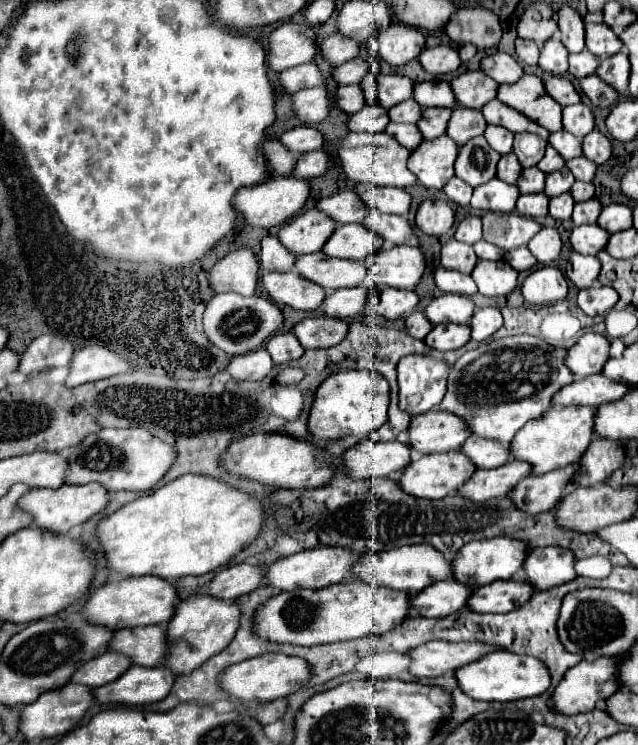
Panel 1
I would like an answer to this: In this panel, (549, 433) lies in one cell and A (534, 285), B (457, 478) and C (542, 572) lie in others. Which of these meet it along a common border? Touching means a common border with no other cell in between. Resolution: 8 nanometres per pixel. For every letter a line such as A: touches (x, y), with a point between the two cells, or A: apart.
A: apart
B: apart
C: apart

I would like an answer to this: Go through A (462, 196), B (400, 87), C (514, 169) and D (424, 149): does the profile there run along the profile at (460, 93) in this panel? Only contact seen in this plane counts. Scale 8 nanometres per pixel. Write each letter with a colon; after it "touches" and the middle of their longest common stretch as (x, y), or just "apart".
A: apart
B: apart
C: apart
D: apart

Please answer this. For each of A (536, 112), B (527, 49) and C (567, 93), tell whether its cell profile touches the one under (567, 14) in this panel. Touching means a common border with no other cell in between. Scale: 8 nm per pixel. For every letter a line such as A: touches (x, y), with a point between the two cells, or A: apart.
A: apart
B: apart
C: apart

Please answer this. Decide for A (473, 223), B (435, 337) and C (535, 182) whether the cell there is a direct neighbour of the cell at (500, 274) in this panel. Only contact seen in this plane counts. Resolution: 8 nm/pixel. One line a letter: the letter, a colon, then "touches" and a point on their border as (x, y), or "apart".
A: apart
B: apart
C: apart

